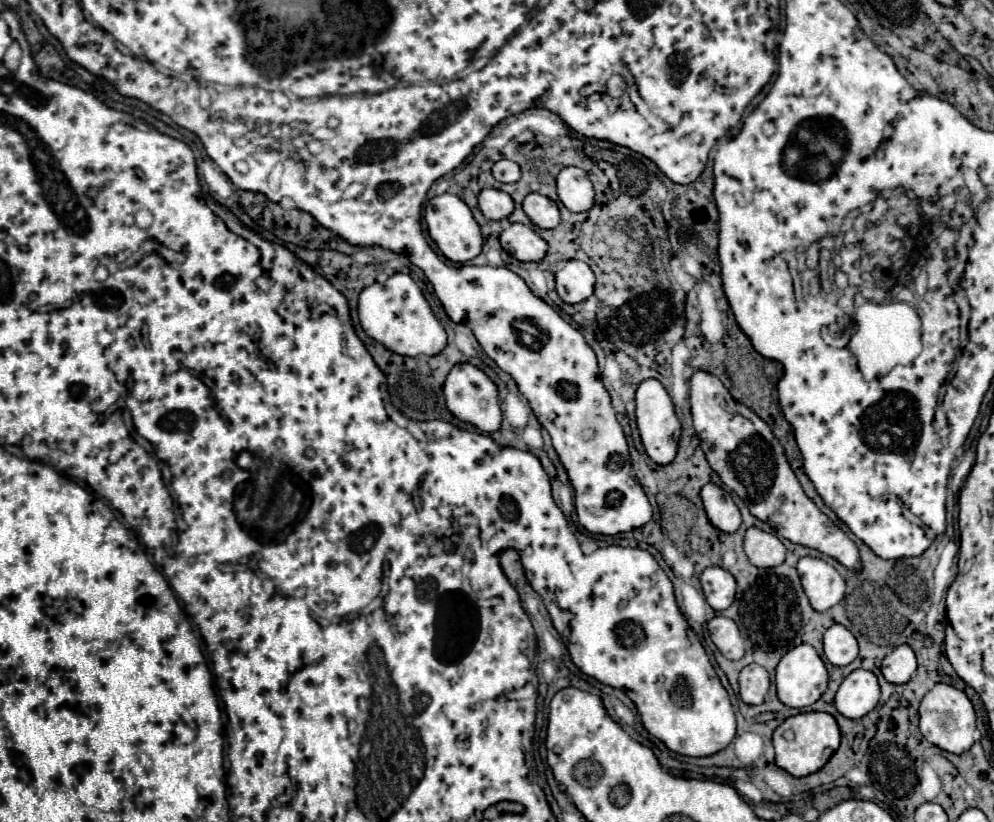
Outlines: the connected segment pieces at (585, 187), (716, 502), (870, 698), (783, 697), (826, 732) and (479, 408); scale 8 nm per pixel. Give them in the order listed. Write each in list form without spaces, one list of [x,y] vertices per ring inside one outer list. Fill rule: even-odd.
[[[574,166],[562,168],[556,176],[556,188],[560,202],[570,212],[586,212],[594,204],[594,190],[592,182],[588,180],[586,172]]]
[[[706,484],[700,490],[700,498],[704,504],[706,516],[714,528],[728,532],[728,534],[732,534],[740,528],[740,522],[742,522],[740,510],[728,492],[724,492],[716,484]]]
[[[854,670],[844,678],[836,692],[836,710],[846,718],[862,718],[874,710],[880,698],[880,686],[872,672]]]
[[[800,644],[782,656],[774,682],[782,704],[788,708],[806,708],[824,694],[828,672],[816,650],[808,644]]]
[[[802,712],[784,720],[776,728],[772,742],[776,748],[776,758],[774,758],[776,766],[796,778],[802,778],[820,770],[828,762],[828,758],[838,750],[840,730],[834,716],[826,712]]]
[[[458,364],[454,370],[450,370],[446,382],[444,382],[444,398],[450,412],[462,420],[474,424],[482,432],[496,432],[502,422],[502,410],[500,410],[500,396],[494,386],[494,382],[476,366],[472,364]]]

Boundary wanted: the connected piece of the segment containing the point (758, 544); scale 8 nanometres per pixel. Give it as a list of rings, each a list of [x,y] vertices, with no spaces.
[[[748,528],[744,536],[744,552],[758,568],[774,568],[784,562],[786,548],[774,536],[760,528]]]

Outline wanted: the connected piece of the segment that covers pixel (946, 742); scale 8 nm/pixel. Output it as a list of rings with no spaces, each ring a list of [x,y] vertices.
[[[936,684],[920,704],[920,732],[922,736],[938,746],[940,750],[952,754],[964,754],[974,744],[974,728],[976,728],[976,714],[968,696],[948,684]]]

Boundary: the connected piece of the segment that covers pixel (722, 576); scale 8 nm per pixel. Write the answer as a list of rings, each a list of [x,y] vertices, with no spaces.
[[[712,566],[706,568],[700,574],[700,586],[704,590],[704,596],[708,600],[708,604],[722,612],[726,610],[732,602],[734,602],[734,594],[736,594],[736,580],[730,572],[726,572],[724,568]]]

